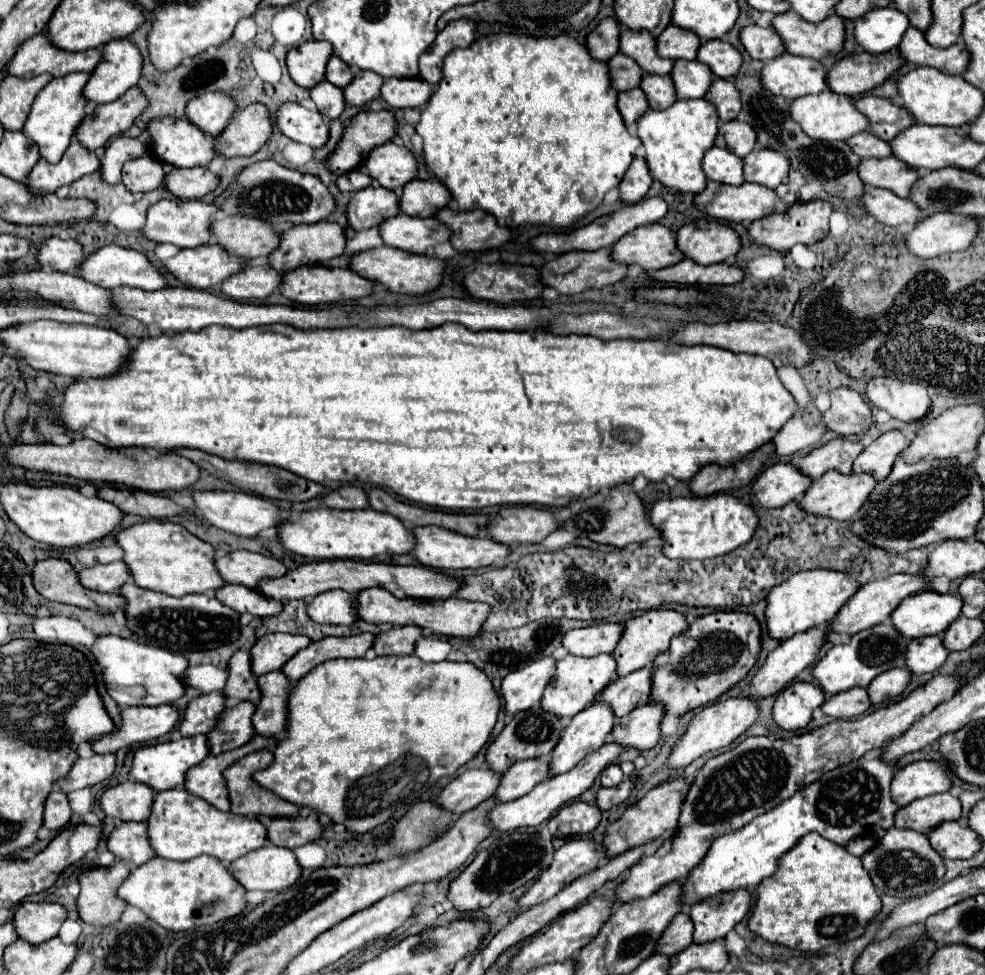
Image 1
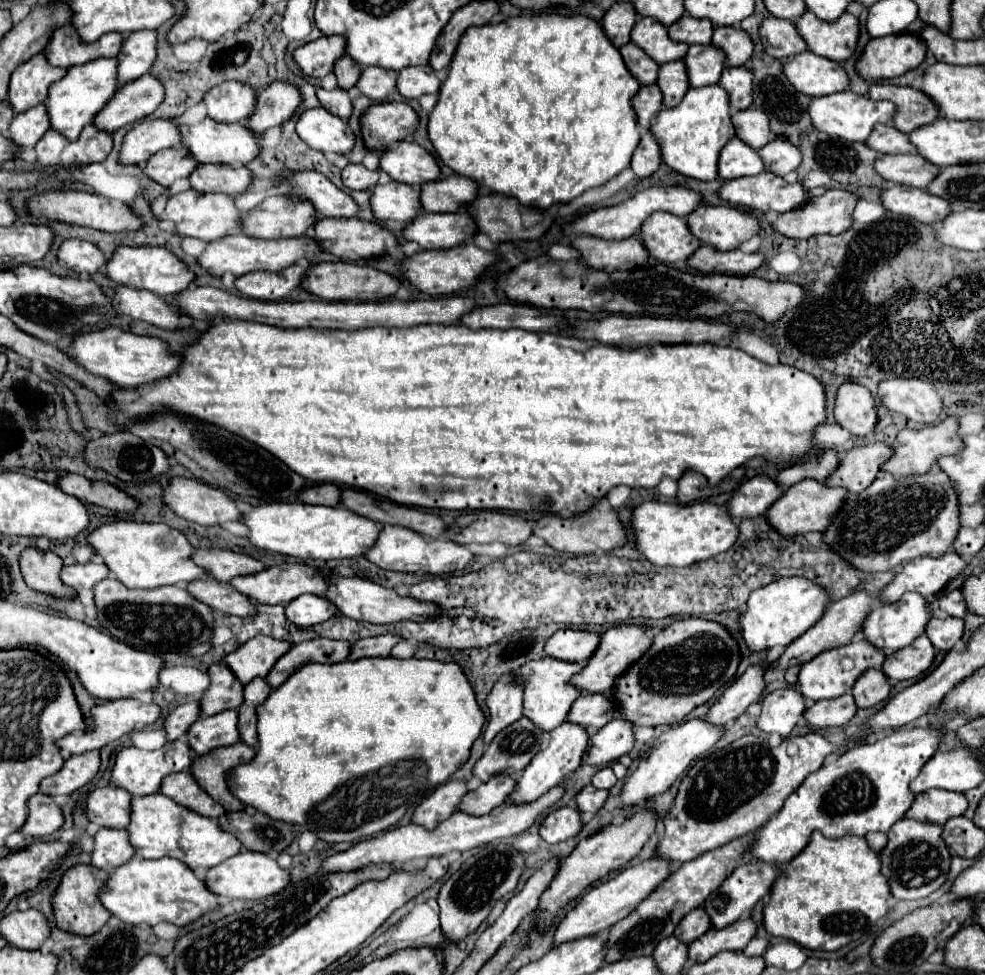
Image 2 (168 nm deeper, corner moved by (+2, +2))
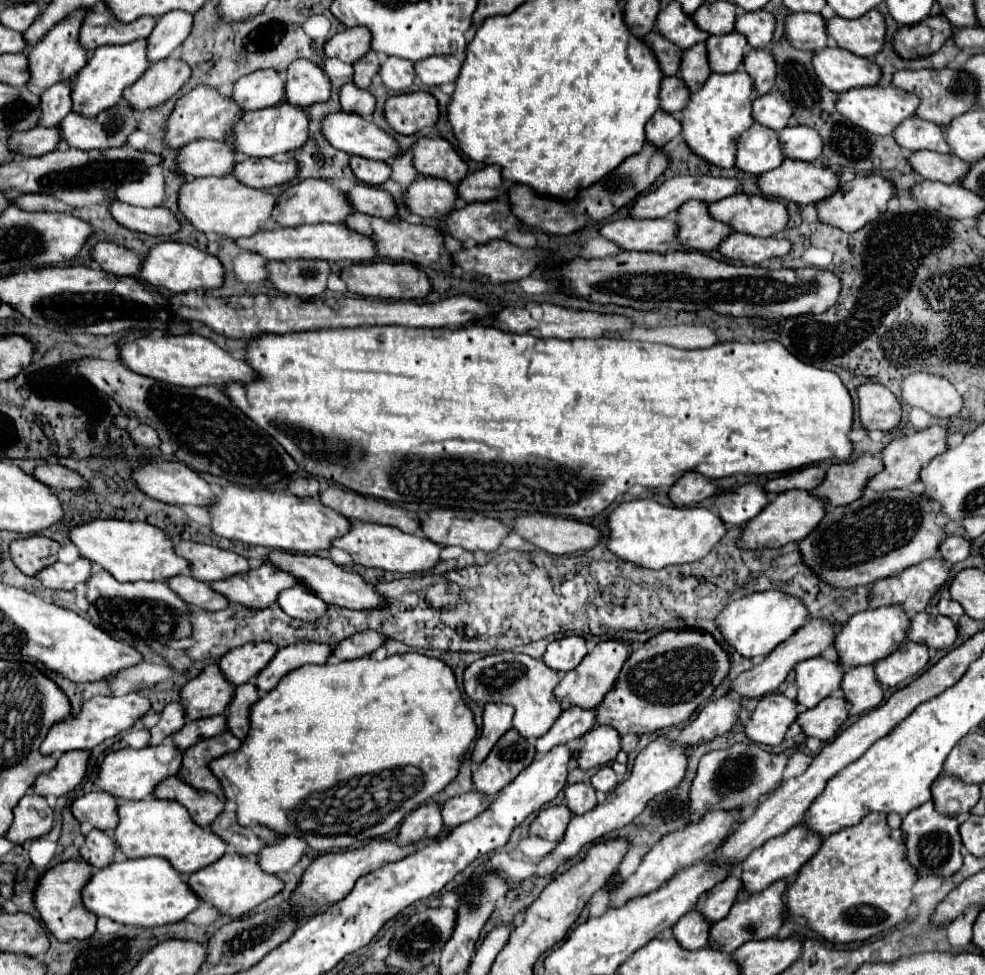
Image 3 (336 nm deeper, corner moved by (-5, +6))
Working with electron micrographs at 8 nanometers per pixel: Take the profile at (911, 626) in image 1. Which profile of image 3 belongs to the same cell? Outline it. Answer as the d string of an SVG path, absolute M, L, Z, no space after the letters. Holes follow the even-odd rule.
M886 606L886 608L876 608L876 610L864 610L854 614L842 630L834 638L834 648L838 652L838 664L844 668L854 668L854 666L864 666L864 664L874 664L894 650L904 642L906 630L908 630L908 618L906 612L900 606Z

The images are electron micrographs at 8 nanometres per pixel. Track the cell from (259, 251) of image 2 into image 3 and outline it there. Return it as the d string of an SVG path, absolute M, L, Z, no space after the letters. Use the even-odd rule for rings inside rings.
M312 224L298 228L276 228L268 232L256 232L250 238L238 238L236 244L244 250L258 252L268 260L296 260L296 258L312 258L312 260L328 260L328 262L370 262L378 258L376 242L370 236L358 234L344 224Z

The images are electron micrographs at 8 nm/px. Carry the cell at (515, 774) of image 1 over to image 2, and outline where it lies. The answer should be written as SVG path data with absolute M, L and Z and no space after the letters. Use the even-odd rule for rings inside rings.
M497 774L489 782L483 782L477 790L471 790L471 794L465 794L459 810L475 816L487 814L493 808L501 806L511 796L515 782L517 780L511 774Z

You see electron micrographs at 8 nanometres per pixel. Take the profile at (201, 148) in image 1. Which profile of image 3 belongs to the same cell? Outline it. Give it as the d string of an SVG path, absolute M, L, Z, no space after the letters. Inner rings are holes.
M284 102L280 106L246 112L244 118L234 126L234 140L230 140L230 144L236 146L238 154L254 158L270 158L270 156L274 158L278 154L302 148L306 140L308 140L308 112L304 108Z

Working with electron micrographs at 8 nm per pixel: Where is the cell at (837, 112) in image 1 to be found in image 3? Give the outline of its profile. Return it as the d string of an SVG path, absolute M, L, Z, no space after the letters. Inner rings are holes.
M872 86L872 88L854 88L848 90L844 94L840 94L836 108L842 116L846 116L850 122L854 122L856 126L878 134L878 136L886 136L892 134L894 128L906 120L912 118L916 114L916 108L920 104L920 98L916 94L904 92L900 88L882 88L882 86Z

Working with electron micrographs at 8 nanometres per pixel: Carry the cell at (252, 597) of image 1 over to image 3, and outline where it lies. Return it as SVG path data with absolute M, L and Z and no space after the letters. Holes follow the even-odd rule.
M188 574L166 580L166 586L170 586L170 590L174 590L174 594L178 594L190 606L204 610L224 610L228 606L228 600L222 594L214 592L206 582L198 582Z

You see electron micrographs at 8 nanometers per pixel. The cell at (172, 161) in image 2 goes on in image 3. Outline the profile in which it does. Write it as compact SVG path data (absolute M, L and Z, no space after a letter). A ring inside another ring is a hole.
M196 140L180 148L176 166L190 178L226 176L236 166L236 150L226 142Z

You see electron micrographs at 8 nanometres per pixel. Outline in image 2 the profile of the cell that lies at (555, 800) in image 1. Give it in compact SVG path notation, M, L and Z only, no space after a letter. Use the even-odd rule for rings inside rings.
M561 782L555 790L549 790L549 794L543 794L543 798L537 798L535 802L527 802L527 806L511 806L511 802L501 804L499 808L491 810L489 814L483 816L473 816L473 814L463 814L463 812L455 812L451 818L439 822L439 826L435 826L435 830L427 830L425 826L419 824L407 824L407 826L397 826L391 828L379 836L361 840L357 844L353 844L349 850L335 854L331 858L327 858L323 862L323 870L327 872L349 872L349 870L359 870L367 864L379 864L379 862L407 862L407 860L415 860L415 858L431 858L431 856L441 856L453 850L465 852L471 848L477 848L481 844L489 844L493 840L501 840L501 838L511 838L517 836L525 830L529 830L535 820L547 812L551 806L555 806L565 794L565 784Z

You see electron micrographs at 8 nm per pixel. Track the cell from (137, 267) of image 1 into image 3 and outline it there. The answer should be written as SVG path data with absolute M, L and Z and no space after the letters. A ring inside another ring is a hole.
M160 242L144 256L140 276L144 280L148 280L152 286L172 292L176 296L180 292L190 292L190 290L198 290L198 288L204 288L204 290L220 288L224 284L224 266L216 256L212 256L200 248L194 248L190 244Z

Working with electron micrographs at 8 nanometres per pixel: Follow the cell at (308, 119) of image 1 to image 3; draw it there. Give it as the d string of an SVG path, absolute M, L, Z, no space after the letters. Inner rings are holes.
M336 112L326 116L322 122L322 134L334 148L348 154L372 160L394 160L400 156L398 140L358 114Z

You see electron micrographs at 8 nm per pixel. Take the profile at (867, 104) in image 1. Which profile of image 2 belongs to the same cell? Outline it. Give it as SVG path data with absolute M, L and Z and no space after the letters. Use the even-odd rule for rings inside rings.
M873 84L869 90L869 96L873 100L889 100L897 106L897 112L893 116L893 126L905 134L933 122L939 116L933 102L915 88Z

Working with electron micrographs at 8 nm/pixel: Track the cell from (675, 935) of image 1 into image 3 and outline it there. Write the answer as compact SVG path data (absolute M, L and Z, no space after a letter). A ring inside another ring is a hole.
M728 876L724 882L716 884L712 890L702 894L696 910L710 922L722 920L742 892L742 880L738 876Z

